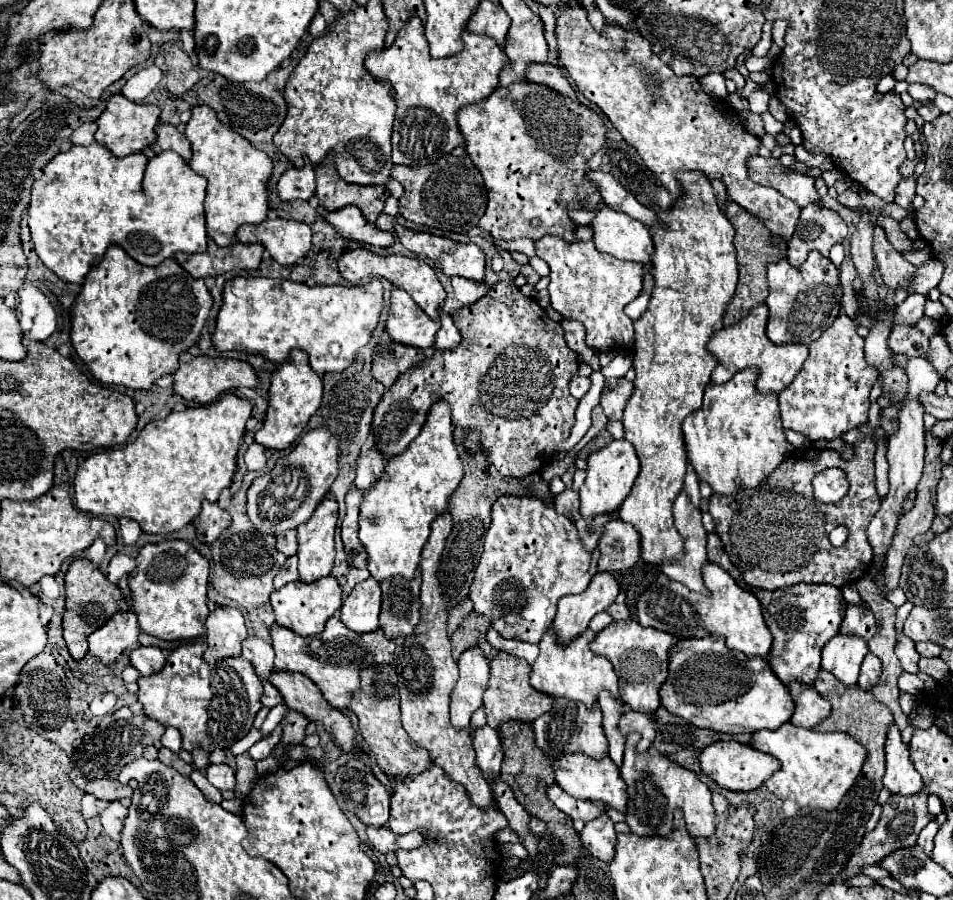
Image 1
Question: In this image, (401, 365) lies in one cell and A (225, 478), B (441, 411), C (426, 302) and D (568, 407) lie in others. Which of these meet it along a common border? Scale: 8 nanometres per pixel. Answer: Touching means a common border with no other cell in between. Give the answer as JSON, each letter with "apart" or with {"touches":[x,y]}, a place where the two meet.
{"A":"apart","B":"apart","C":"apart","D":{"touches":[406,370]}}

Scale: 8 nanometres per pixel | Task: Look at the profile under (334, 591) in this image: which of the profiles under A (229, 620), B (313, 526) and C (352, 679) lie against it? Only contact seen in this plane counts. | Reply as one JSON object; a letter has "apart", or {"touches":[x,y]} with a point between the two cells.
{"A":"apart","B":{"touches":[314,580]},"C":{"touches":[305,636]}}

